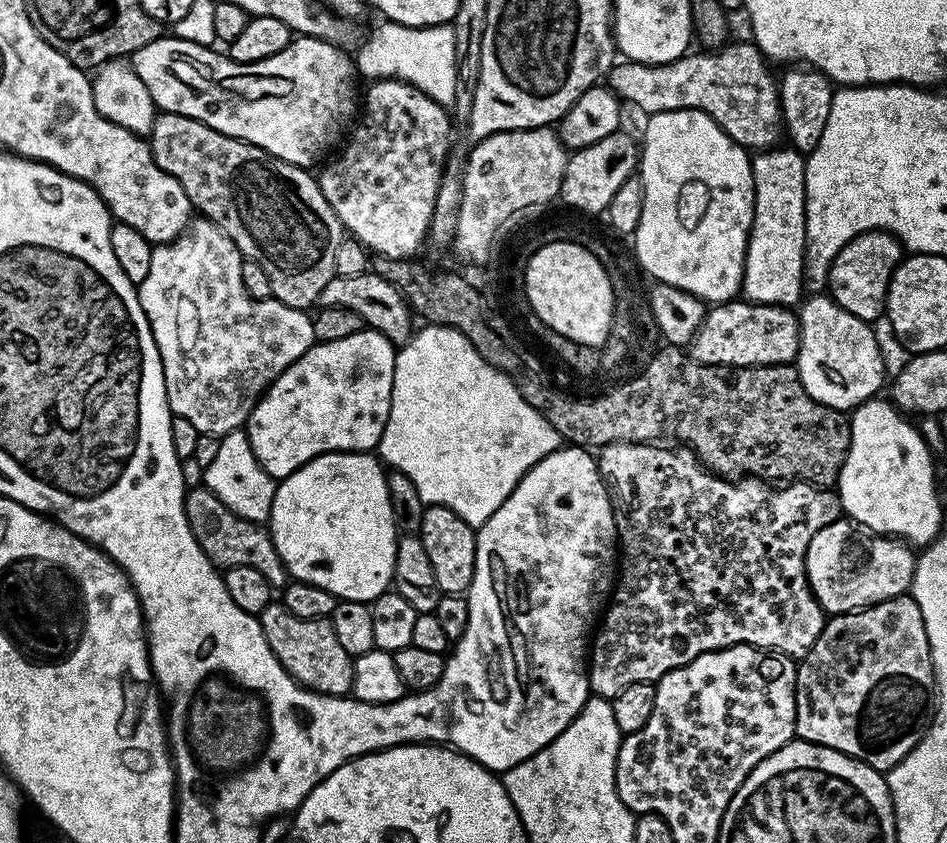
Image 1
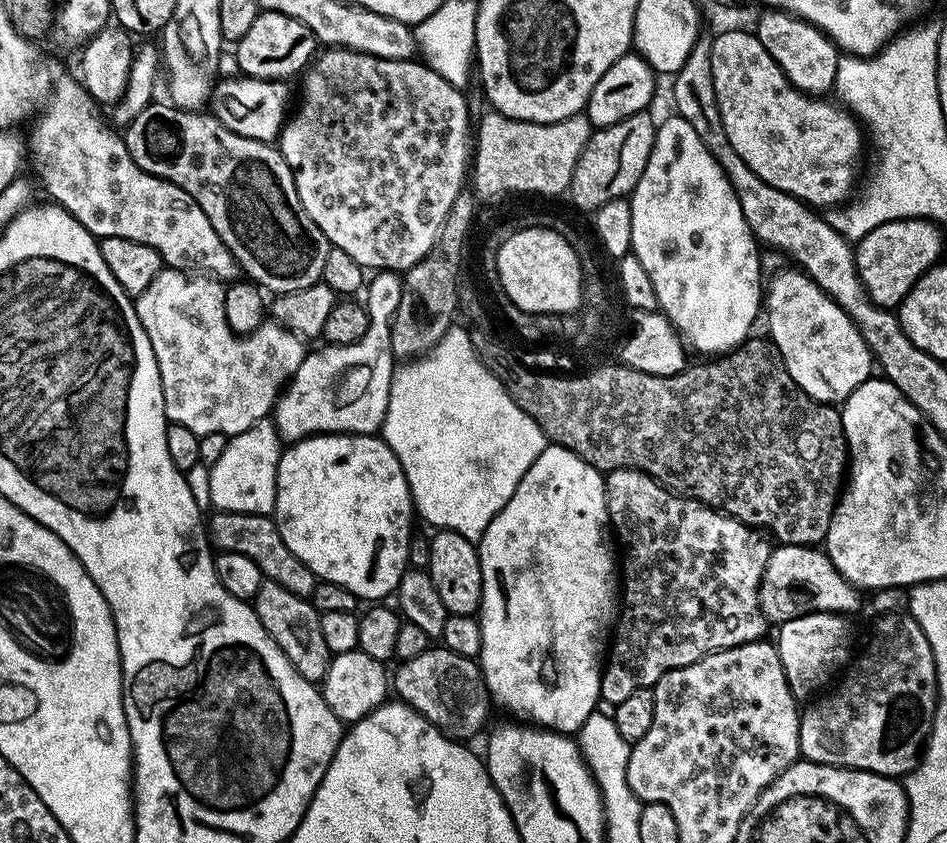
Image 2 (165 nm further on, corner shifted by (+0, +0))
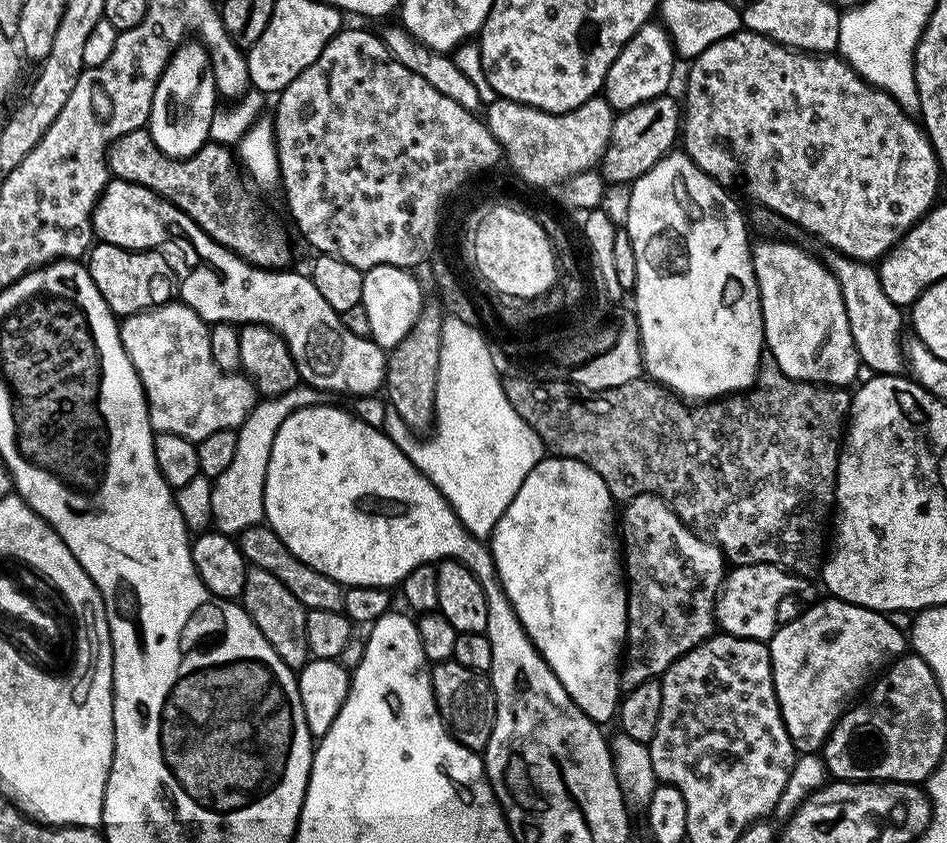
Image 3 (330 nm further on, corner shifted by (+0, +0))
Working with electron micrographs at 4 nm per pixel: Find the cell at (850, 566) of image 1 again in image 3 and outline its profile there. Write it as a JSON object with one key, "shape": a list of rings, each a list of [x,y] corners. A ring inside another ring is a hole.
{"shape":[[[741,564],[727,573],[714,609],[715,619],[729,636],[771,641],[778,627],[776,611],[791,592],[804,592],[809,581],[774,564]]]}

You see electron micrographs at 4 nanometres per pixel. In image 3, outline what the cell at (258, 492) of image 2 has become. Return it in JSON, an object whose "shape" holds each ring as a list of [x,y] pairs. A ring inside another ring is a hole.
{"shape":[[[302,382],[280,396],[257,401],[237,431],[238,449],[234,461],[213,481],[211,512],[217,531],[234,536],[264,520],[266,467],[269,466],[274,434],[290,413],[317,404],[321,398],[322,394],[316,388]]]}

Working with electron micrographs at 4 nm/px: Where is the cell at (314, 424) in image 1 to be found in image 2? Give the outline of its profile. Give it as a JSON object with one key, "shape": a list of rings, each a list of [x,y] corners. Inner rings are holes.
{"shape":[[[380,270],[375,273],[376,276],[367,281],[366,293],[368,292],[368,300],[366,299],[366,307],[370,318],[370,326],[366,330],[366,334],[362,334],[362,338],[358,342],[354,342],[350,346],[338,346],[337,344],[330,344],[327,346],[320,346],[317,352],[309,351],[305,355],[302,366],[298,366],[298,370],[292,375],[291,380],[288,381],[286,387],[281,391],[274,409],[274,423],[276,425],[277,434],[281,441],[295,442],[298,440],[305,440],[308,436],[318,436],[321,434],[351,434],[353,436],[371,436],[381,431],[384,419],[386,418],[386,406],[390,398],[390,382],[394,375],[394,357],[392,354],[392,347],[390,346],[390,334],[392,333],[392,315],[398,310],[400,299],[402,298],[402,280],[397,273],[387,270]]]}

